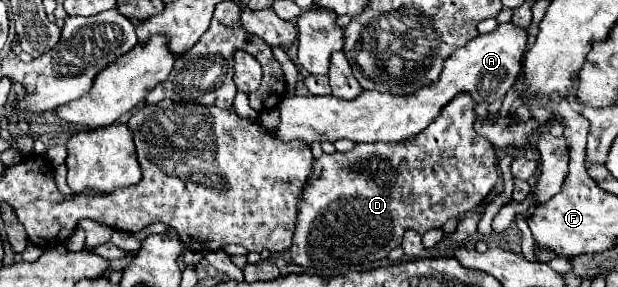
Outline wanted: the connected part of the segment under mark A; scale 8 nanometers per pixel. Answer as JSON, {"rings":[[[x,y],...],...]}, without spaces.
{"rings":[[[503,23],[493,33],[479,35],[465,47],[457,49],[445,61],[437,83],[431,83],[431,87],[421,87],[421,91],[415,91],[413,95],[401,97],[379,91],[361,91],[361,95],[357,95],[357,99],[353,101],[337,99],[335,95],[285,97],[279,105],[281,123],[275,133],[281,141],[301,139],[305,143],[313,141],[333,143],[337,139],[351,139],[353,143],[403,141],[407,137],[421,133],[439,115],[439,111],[459,93],[471,95],[473,103],[501,101],[509,91],[509,87],[515,83],[525,45],[527,45],[527,31],[515,27],[513,23]]]}

